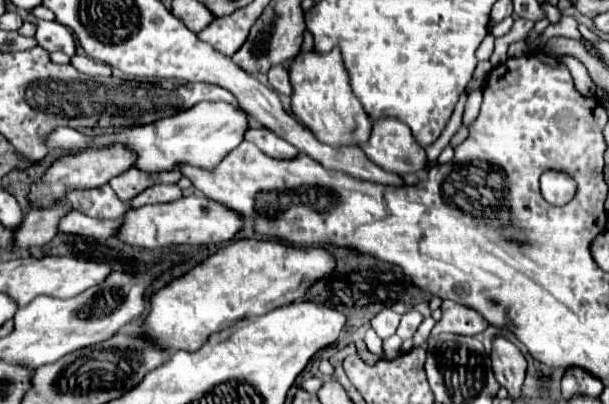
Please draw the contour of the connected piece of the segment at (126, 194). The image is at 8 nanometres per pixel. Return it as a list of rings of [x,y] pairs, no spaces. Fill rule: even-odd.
[[[128,169],[120,175],[116,175],[114,179],[110,179],[110,187],[116,191],[116,195],[124,203],[128,203],[136,195],[140,195],[144,189],[148,189],[156,183],[178,183],[180,177],[182,177],[182,173],[178,169],[174,169],[170,173],[158,173],[158,175],[144,175],[142,171]]]

